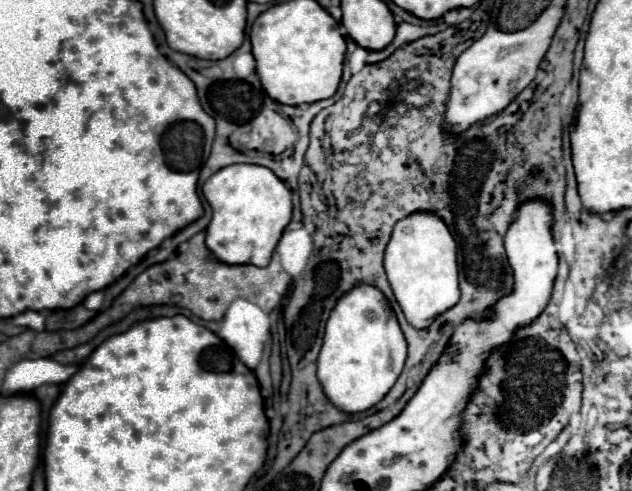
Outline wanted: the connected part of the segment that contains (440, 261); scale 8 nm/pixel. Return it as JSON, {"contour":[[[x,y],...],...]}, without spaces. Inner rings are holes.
{"contour":[[[413,212],[395,224],[385,248],[385,272],[407,322],[415,328],[431,326],[439,314],[459,302],[457,244],[435,212]]]}

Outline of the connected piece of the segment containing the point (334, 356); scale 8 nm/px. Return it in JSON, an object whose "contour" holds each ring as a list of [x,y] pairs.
{"contour":[[[359,284],[345,296],[341,296],[329,314],[329,320],[325,324],[323,346],[317,358],[317,378],[321,380],[325,394],[329,396],[329,400],[333,400],[333,404],[337,404],[337,408],[345,412],[363,412],[373,404],[377,404],[391,390],[391,386],[395,384],[395,380],[403,370],[405,358],[407,358],[407,342],[385,294],[377,286]]]}

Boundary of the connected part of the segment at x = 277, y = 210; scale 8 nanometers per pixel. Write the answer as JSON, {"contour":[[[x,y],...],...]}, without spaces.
{"contour":[[[231,164],[215,172],[201,188],[205,200],[213,210],[211,224],[207,226],[207,248],[215,254],[215,258],[223,264],[253,264],[253,266],[267,266],[271,262],[271,254],[291,220],[291,192],[287,190],[285,182],[279,180],[269,168],[255,166],[255,164]]]}

